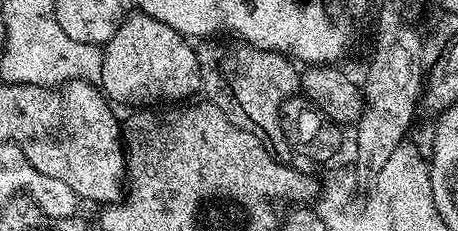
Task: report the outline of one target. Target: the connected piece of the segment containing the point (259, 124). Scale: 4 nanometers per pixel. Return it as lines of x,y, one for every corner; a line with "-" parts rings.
211,37
195,47
203,78
202,90
207,91
206,98
218,105
229,121
233,121
233,125
245,129
245,133
253,133
253,137
257,137
257,141
267,148
272,159
290,160
293,148
283,133
279,110
283,108
285,100
300,90
301,75
298,70
295,72
296,64
278,51
265,51
262,47
240,45
235,41
226,47
219,42
223,41

